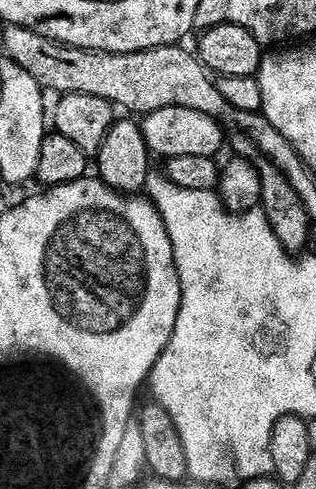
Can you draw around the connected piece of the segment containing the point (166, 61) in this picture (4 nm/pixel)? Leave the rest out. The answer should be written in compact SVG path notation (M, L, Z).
M25 27L19 28L20 55L18 61L22 70L30 73L34 81L45 92L56 91L60 95L82 93L90 97L102 97L113 108L136 117L154 113L167 107L198 109L206 117L214 117L221 125L234 128L252 139L259 154L269 164L279 164L282 140L278 129L270 125L263 113L242 113L222 97L216 88L216 80L207 67L192 55L184 45L155 47L134 53L110 53L109 51L91 51L81 47L67 47L57 39L34 33Z

